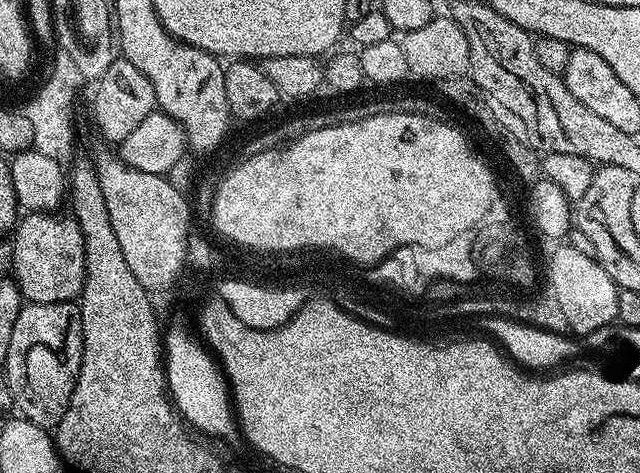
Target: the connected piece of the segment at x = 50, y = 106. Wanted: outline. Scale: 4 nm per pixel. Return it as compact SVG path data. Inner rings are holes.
M57 47L54 50L53 63L47 79L41 89L30 99L23 112L33 126L32 148L57 161L62 167L68 168L73 164L77 152L73 145L75 131L73 129L73 101L81 85L84 86L83 74L77 68L70 52Z

